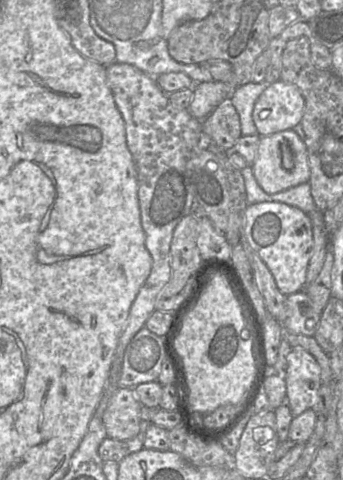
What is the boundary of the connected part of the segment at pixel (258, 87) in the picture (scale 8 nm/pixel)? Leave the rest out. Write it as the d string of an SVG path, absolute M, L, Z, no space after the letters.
M249 82L232 91L230 100L238 112L242 135L252 136L257 134L255 124L252 119L252 112L255 102L266 89L265 82Z

